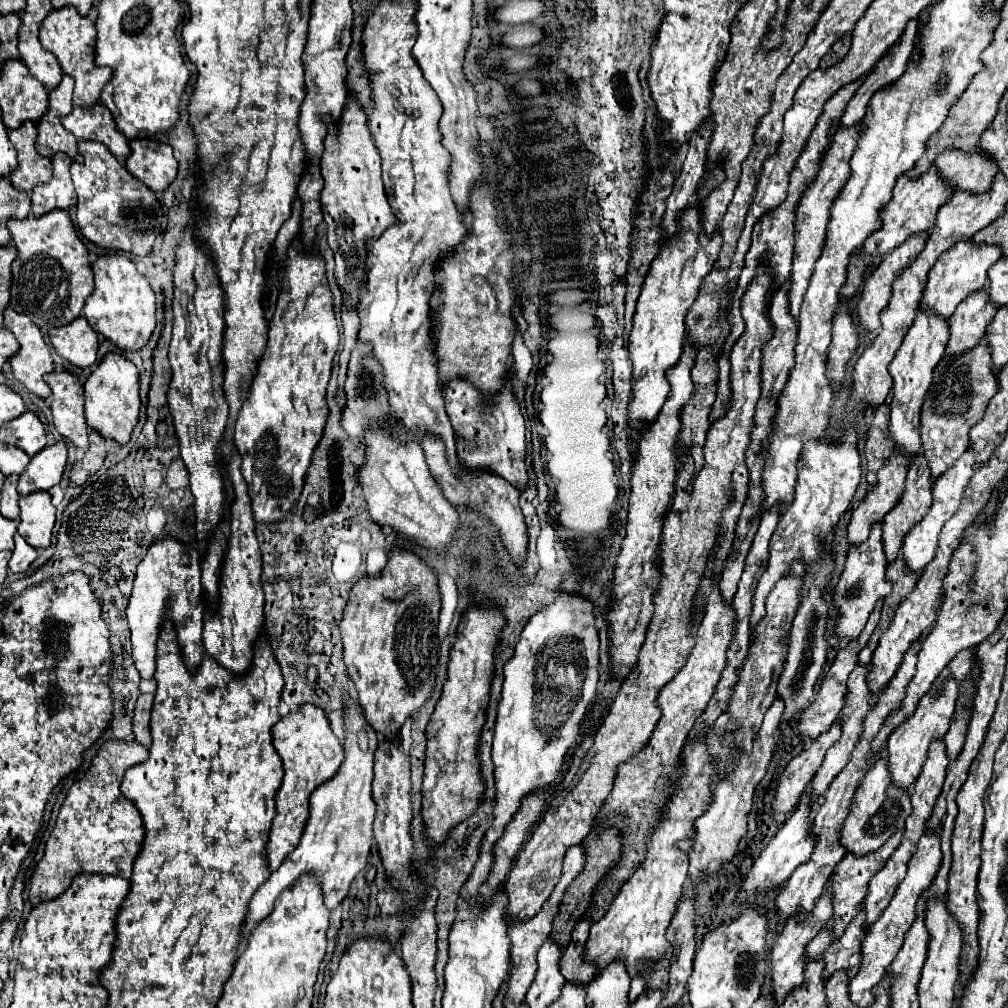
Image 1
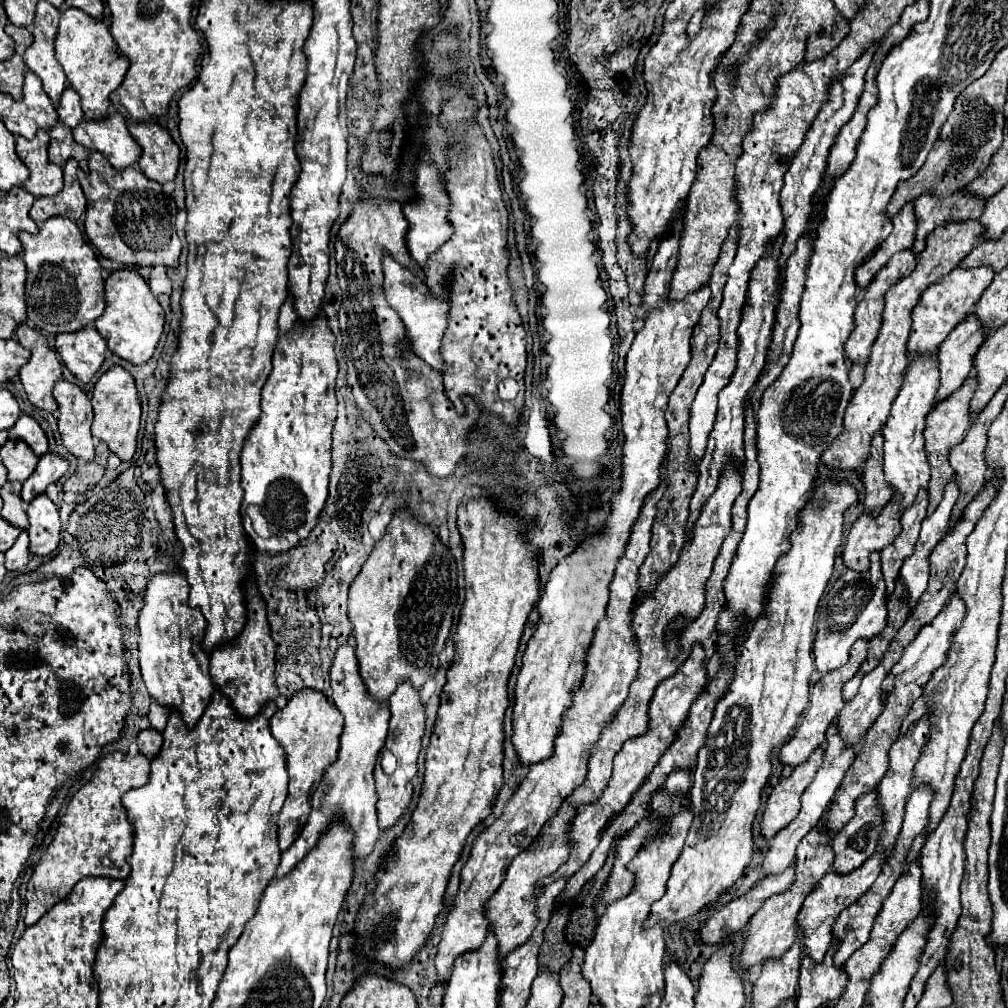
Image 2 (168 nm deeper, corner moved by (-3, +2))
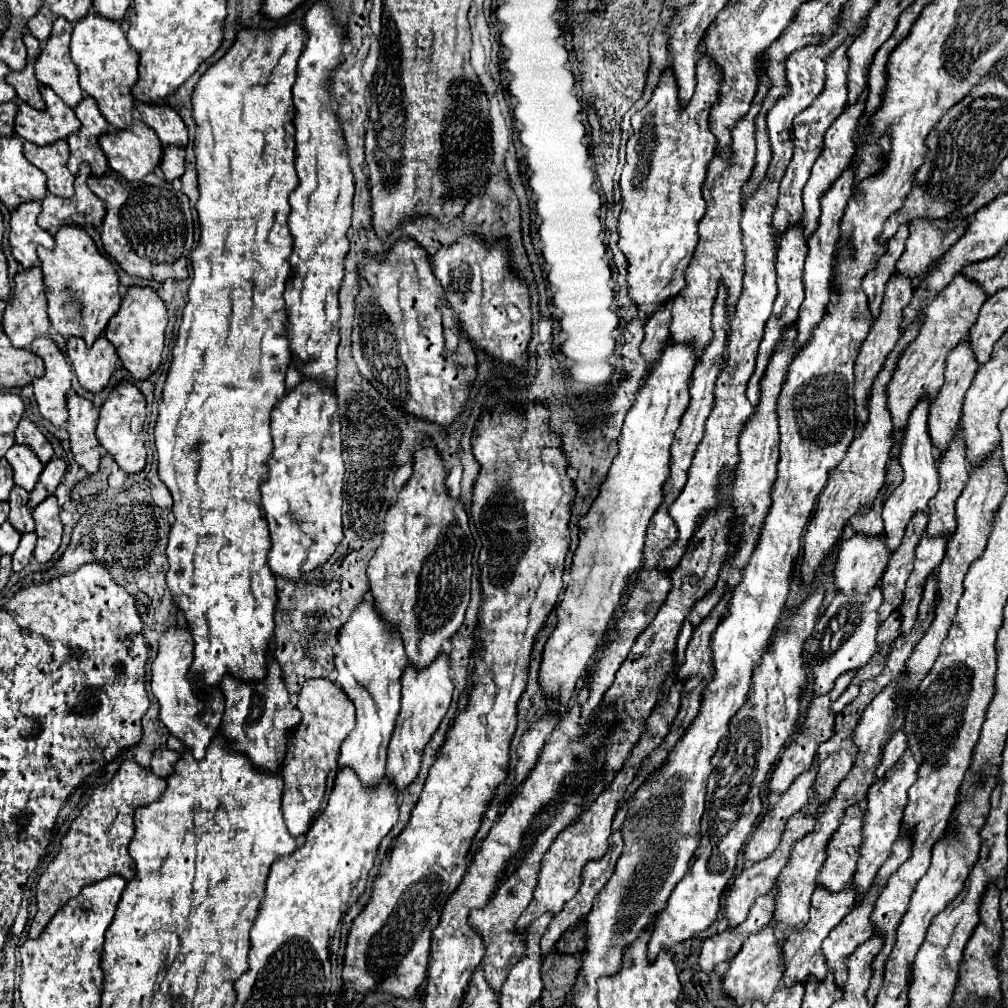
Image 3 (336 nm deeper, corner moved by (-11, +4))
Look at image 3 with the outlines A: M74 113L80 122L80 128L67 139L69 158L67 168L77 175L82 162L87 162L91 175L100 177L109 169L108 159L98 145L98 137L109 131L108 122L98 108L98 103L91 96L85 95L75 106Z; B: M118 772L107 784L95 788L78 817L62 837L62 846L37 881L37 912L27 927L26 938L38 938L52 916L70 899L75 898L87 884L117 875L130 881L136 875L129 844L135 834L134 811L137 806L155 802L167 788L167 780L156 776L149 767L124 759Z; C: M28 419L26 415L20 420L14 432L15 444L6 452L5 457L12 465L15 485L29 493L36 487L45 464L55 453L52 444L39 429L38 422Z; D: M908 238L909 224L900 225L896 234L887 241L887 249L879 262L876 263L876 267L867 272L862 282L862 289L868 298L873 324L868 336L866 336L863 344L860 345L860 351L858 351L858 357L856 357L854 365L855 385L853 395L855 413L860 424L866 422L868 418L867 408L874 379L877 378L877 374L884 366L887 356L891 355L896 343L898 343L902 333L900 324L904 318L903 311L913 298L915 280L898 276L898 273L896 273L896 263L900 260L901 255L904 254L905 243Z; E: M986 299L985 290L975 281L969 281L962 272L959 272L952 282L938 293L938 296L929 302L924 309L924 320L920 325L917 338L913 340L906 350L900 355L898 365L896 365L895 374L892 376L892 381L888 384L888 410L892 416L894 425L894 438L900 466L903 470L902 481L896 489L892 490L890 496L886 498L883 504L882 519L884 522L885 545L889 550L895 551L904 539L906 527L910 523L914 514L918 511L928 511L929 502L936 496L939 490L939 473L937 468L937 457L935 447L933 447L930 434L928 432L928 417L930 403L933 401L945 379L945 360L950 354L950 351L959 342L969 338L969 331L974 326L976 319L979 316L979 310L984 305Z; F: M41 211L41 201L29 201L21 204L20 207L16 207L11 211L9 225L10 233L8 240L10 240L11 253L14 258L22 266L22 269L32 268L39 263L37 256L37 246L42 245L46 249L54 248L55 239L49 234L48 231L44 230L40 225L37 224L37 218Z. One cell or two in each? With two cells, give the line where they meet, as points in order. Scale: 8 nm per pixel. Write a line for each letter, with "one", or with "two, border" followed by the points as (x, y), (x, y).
A: one
B: one
C: two, border (15, 443), (27, 446), (44, 464)
D: two, border (895, 272), (885, 283), (882, 301), (877, 316), (873, 319)
E: two, border (932, 397), (927, 394), (913, 406), (900, 431), (897, 446)
F: one

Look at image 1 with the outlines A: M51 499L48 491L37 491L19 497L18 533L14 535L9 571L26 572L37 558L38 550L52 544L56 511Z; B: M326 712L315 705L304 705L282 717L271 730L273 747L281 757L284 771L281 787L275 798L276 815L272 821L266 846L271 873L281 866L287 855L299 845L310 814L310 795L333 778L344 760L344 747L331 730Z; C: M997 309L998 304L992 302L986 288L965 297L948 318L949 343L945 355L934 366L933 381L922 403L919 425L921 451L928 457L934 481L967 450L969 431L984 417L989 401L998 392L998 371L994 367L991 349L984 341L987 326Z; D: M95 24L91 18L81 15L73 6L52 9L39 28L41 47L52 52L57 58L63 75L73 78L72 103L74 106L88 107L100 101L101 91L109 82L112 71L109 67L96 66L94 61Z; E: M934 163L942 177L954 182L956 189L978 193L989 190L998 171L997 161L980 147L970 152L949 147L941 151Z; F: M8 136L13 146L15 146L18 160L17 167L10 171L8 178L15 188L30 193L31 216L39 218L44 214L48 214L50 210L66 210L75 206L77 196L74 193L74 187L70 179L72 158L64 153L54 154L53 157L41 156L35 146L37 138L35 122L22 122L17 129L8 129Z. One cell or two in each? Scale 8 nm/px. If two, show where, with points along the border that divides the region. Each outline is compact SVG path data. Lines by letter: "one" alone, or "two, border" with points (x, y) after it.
A: two, border (18, 532), (28, 543), (38, 549)
B: one
C: two, border (983, 339), (960, 353), (946, 353)
D: one
E: one
F: two, border (51, 157), (52, 173), (50, 178), (42, 183), (38, 183), (30, 192)

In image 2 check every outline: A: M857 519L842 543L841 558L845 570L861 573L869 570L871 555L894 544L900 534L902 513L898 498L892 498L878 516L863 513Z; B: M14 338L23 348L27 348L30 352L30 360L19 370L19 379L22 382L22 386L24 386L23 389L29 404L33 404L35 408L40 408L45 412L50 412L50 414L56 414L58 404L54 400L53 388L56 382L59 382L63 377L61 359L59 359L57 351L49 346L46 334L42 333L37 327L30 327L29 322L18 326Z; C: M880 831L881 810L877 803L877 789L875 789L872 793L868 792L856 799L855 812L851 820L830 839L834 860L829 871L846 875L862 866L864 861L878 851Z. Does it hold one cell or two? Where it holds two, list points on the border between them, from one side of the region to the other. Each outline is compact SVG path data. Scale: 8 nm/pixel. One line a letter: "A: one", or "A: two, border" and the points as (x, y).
A: one
B: one
C: one

